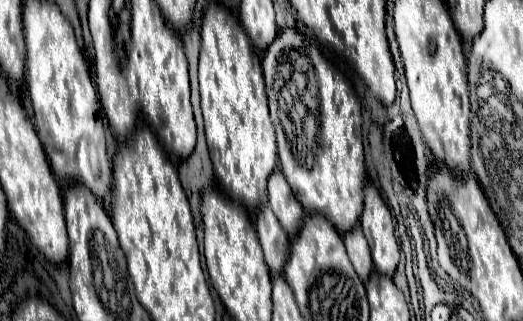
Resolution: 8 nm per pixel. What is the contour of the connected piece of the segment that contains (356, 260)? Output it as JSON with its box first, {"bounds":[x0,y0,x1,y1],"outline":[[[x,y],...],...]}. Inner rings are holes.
{"bounds":[343,225,373,281],"outline":[[[359,225],[355,229],[351,229],[351,233],[345,233],[343,241],[345,241],[347,255],[357,271],[357,275],[365,281],[373,269],[373,261],[371,261],[371,251],[369,251],[367,239],[363,237],[363,231],[359,229]]]}

